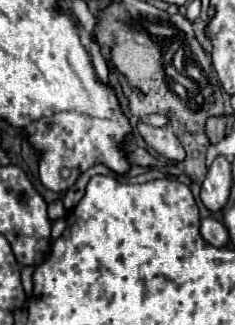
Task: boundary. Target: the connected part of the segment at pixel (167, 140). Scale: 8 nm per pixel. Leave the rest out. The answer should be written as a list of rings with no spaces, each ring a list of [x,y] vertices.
[[[140,120],[138,130],[140,130],[142,138],[146,140],[146,144],[152,146],[158,154],[162,154],[162,156],[166,156],[170,160],[176,160],[176,162],[184,160],[184,148],[182,148],[180,140],[166,126],[164,128],[154,128],[154,126]]]

